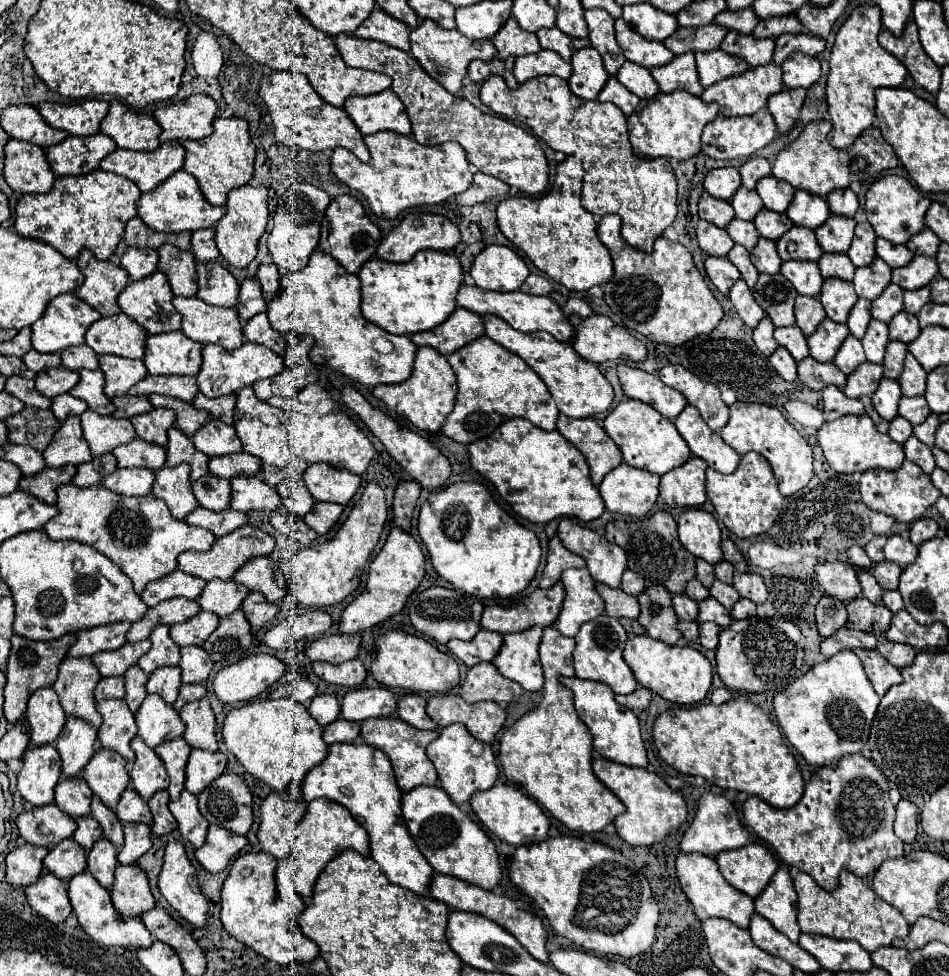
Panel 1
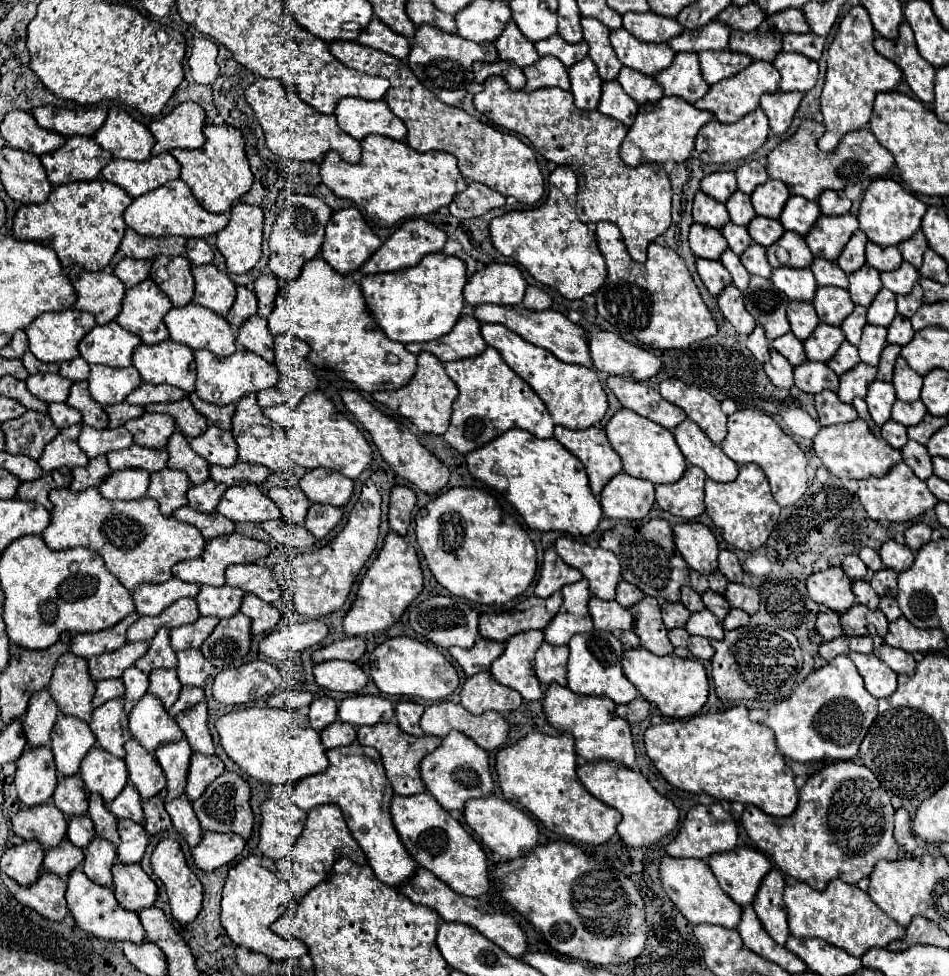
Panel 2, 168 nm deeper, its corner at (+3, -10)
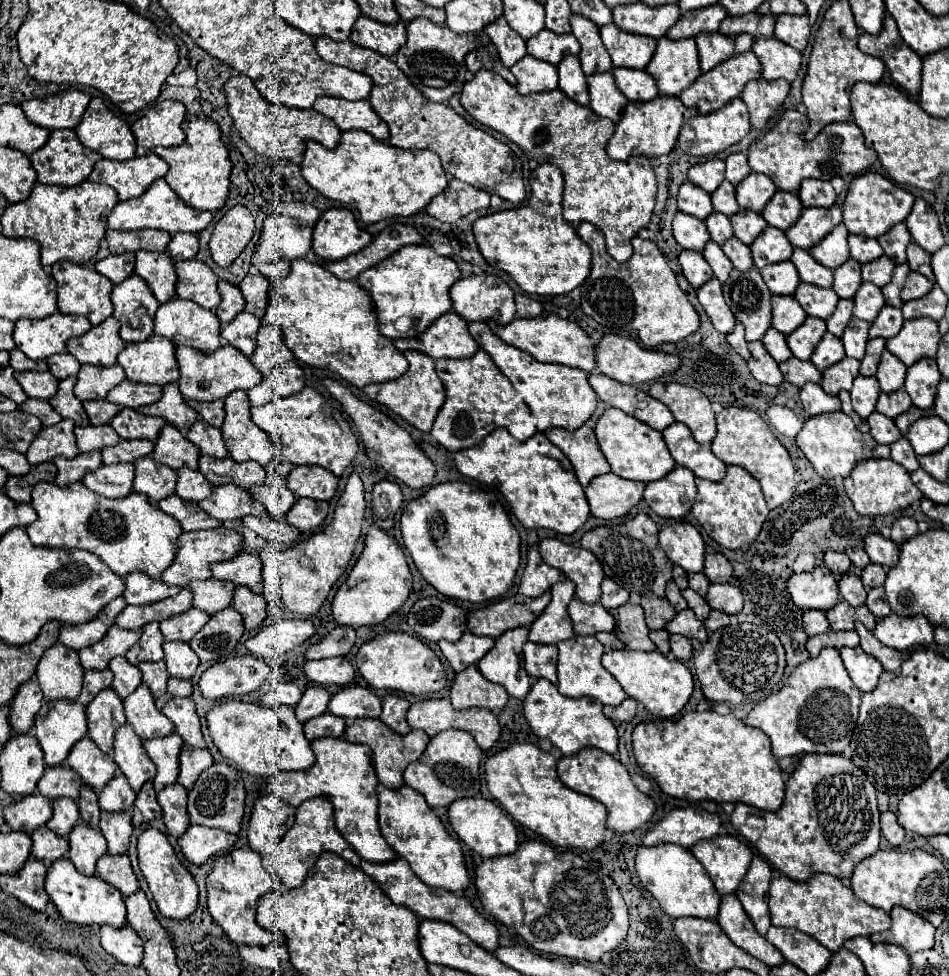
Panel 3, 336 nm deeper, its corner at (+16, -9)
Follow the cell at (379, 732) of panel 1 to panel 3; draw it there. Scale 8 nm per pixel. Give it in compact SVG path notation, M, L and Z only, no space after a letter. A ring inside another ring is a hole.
M356 719L354 723L350 723L346 727L344 737L348 741L354 741L354 743L364 743L364 745L368 745L372 749L372 753L374 753L372 761L374 761L376 775L378 775L380 783L384 787L388 787L388 789L398 789L398 787L404 785L402 773L404 773L406 765L416 761L424 753L426 745L430 741L430 737L426 733L422 733L422 731L410 731L408 735L398 735L390 727L386 727L380 719Z

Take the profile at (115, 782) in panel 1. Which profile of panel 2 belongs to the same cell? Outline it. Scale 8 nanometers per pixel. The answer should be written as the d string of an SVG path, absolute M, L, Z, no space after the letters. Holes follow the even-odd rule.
M93 748L81 762L79 770L89 792L101 794L105 802L111 802L121 794L127 784L127 768L121 758L115 758L103 748Z

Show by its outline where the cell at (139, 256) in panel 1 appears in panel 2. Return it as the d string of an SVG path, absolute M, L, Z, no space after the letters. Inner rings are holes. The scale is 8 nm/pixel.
M123 258L117 266L115 266L115 276L127 286L135 286L143 280L149 278L149 270L151 270L151 260L135 260L135 258Z

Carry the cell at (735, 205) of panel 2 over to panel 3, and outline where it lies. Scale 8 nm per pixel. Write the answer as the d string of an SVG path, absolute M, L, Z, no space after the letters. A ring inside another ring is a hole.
M724 181L714 193L712 193L712 205L714 205L714 211L718 213L724 213L726 217L732 217L732 213L738 213L738 203L736 203L736 197L734 197L734 185L730 181Z

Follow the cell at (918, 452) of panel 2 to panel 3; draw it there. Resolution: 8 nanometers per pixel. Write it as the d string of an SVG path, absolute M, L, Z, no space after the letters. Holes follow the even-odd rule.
M900 437L896 443L890 445L890 449L892 449L892 461L900 463L908 473L920 469L916 453L914 453L914 449L906 437Z

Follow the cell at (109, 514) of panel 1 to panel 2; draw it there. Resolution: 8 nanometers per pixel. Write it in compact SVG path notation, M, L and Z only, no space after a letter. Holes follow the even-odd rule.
M57 488L49 492L53 504L51 524L43 530L41 538L51 550L85 546L103 556L107 570L125 584L127 590L143 582L165 582L171 578L171 568L189 558L197 558L203 552L205 540L191 524L181 522L173 516L163 516L157 502L151 498L141 500L107 500L97 488L83 492L71 492Z

